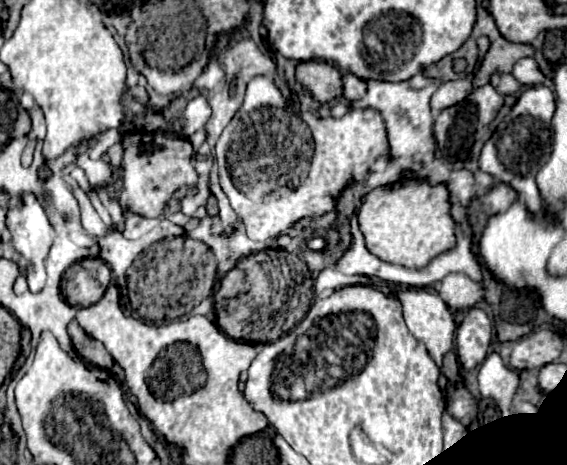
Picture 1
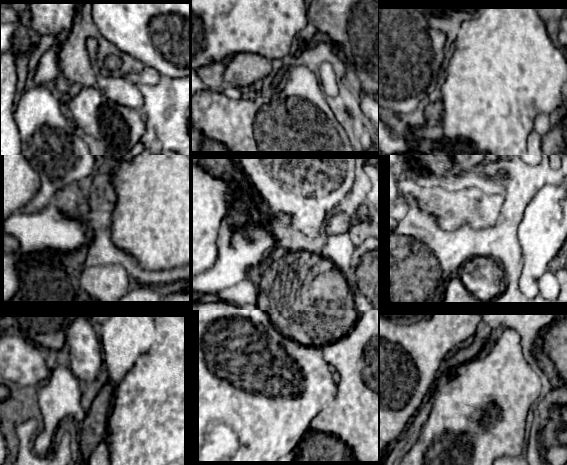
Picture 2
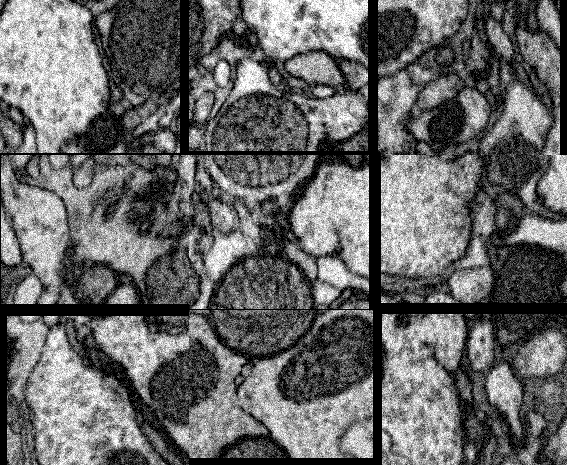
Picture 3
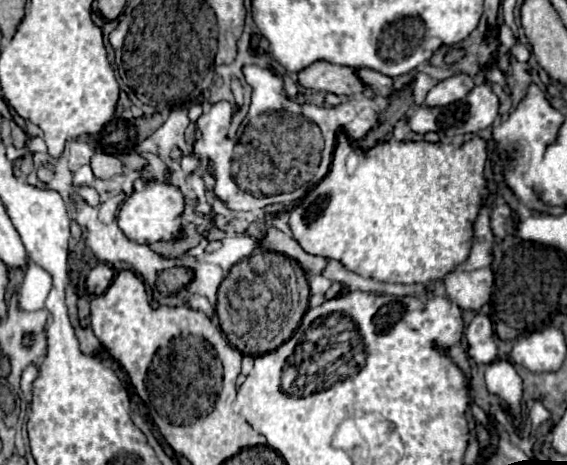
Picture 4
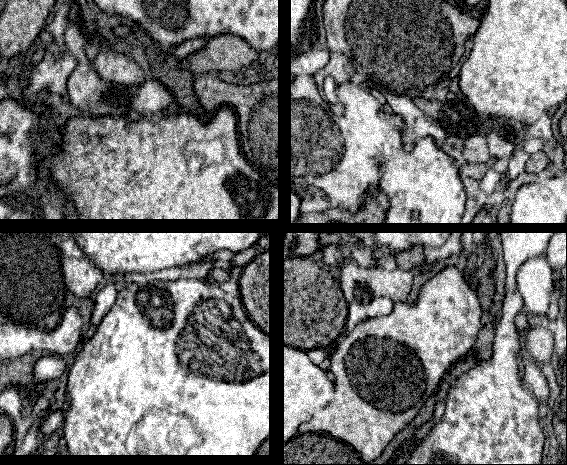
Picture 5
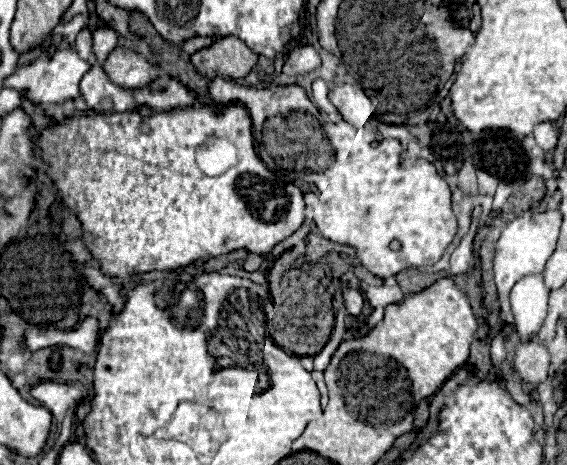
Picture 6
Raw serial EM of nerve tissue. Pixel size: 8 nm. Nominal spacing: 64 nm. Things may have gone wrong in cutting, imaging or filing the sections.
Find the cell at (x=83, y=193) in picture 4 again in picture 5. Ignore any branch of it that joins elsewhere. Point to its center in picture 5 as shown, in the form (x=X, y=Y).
(x=491, y=179)

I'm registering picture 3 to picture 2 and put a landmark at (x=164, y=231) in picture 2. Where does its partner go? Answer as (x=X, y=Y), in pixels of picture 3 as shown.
(x=413, y=240)

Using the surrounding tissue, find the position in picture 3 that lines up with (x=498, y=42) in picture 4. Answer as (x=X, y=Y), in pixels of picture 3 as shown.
(x=482, y=37)

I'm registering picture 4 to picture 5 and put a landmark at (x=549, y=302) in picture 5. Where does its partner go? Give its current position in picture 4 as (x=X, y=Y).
(x=22, y=301)

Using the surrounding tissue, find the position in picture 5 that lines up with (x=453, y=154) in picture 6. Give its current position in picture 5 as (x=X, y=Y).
(x=464, y=128)

